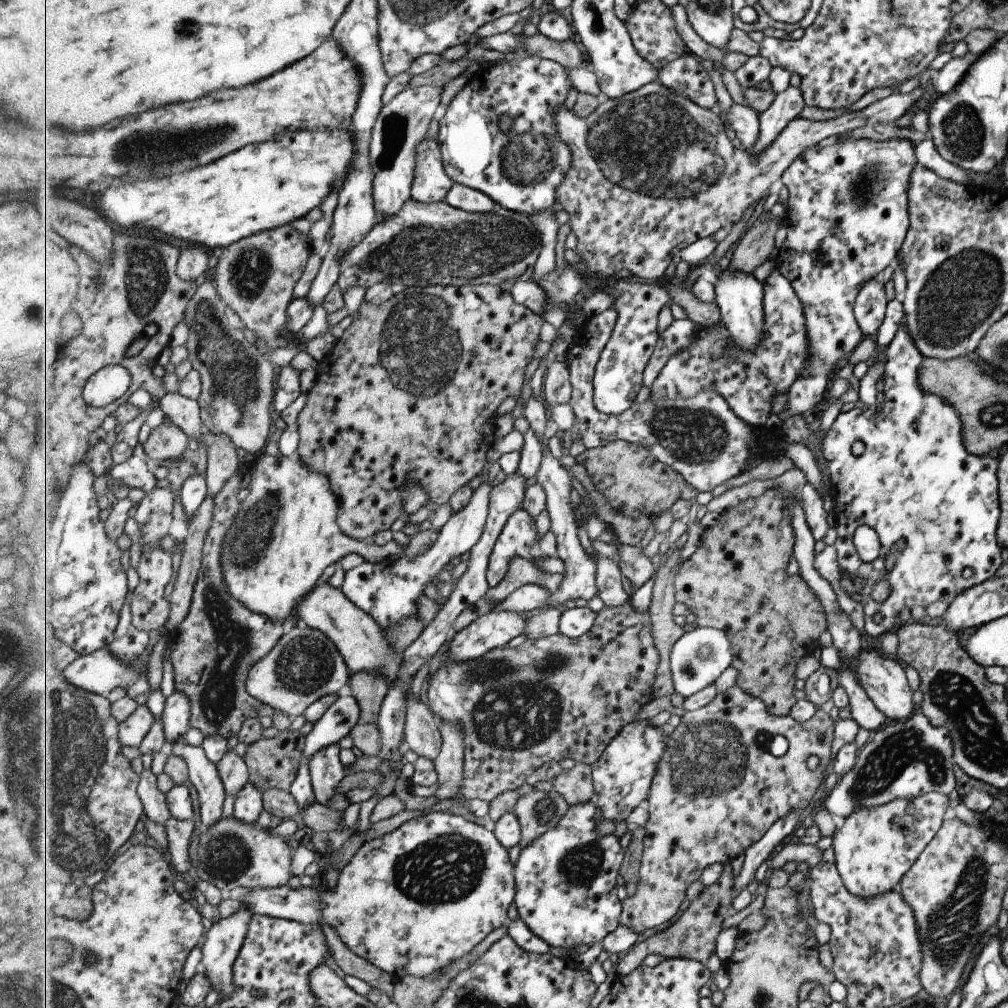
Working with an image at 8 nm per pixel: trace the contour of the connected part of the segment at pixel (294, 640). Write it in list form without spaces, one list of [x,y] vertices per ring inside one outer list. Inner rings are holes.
[[[293,627],[265,658],[250,670],[246,688],[250,696],[289,718],[301,716],[321,697],[348,692],[352,672],[336,644],[319,629]]]

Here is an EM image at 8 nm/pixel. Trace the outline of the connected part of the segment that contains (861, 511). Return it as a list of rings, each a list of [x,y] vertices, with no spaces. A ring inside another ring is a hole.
[[[902,321],[886,346],[886,360],[881,376],[883,389],[879,392],[877,404],[868,413],[857,407],[839,413],[822,438],[822,457],[827,463],[830,493],[835,501],[829,513],[834,518],[837,531],[837,538],[832,545],[836,550],[838,566],[864,580],[859,593],[864,615],[862,630],[872,637],[894,630],[901,608],[910,609],[915,605],[925,608],[935,600],[944,600],[949,604],[954,596],[988,579],[1001,566],[1001,550],[995,538],[999,518],[997,460],[987,455],[972,455],[965,450],[962,426],[955,409],[938,396],[926,393],[918,385],[917,375],[923,359],[924,356],[916,349]],[[857,440],[863,444],[864,450],[854,456],[851,444]],[[861,525],[872,528],[880,542],[878,555],[868,563],[858,558],[851,542],[854,530]],[[896,540],[902,540],[904,546],[894,554],[893,568],[887,571],[884,556]],[[967,566],[971,568],[972,574],[963,578],[961,570]],[[883,578],[887,581],[889,592],[883,602],[875,602],[869,590],[873,586],[872,582]],[[873,614],[881,614],[879,623],[871,619]]]

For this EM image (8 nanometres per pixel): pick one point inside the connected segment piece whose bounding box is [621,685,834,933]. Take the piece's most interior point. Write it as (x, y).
(718, 790)

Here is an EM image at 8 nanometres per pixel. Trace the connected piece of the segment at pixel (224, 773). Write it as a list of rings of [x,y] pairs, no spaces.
[[[228,750],[217,766],[223,785],[226,787],[227,796],[236,799],[239,792],[250,782],[250,771],[246,761],[235,750]]]

